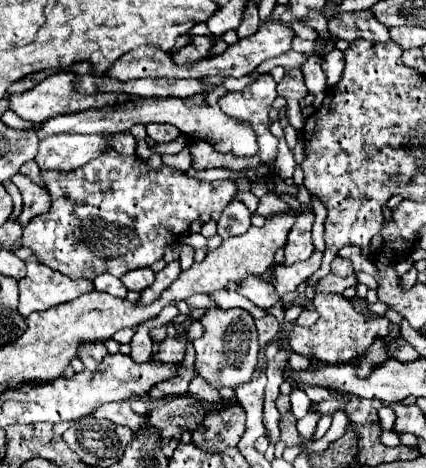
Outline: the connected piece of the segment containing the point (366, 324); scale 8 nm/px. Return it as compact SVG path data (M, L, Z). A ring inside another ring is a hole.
M316 294L314 296L314 308L320 314L318 322L312 326L294 326L290 332L290 346L294 352L302 354L302 356L314 356L326 364L344 364L344 362L352 362L354 358L358 358L360 354L364 354L364 350L374 342L376 336L386 336L388 334L388 320L386 318L376 318L370 320L368 316L356 312L350 304L350 300L346 300L344 296L338 294Z

